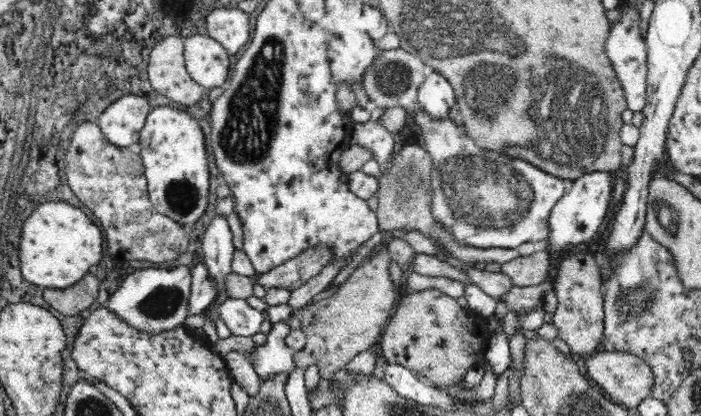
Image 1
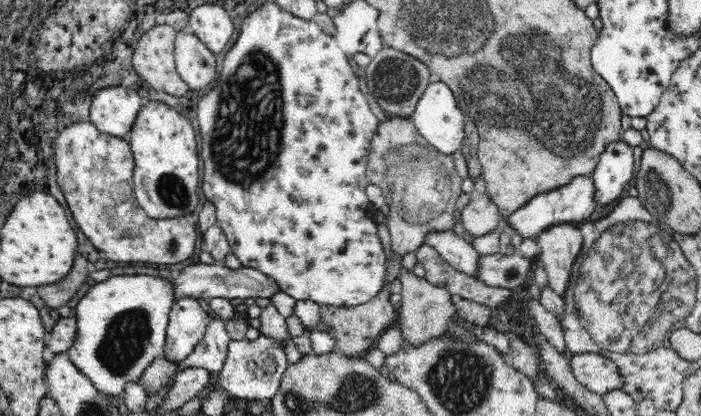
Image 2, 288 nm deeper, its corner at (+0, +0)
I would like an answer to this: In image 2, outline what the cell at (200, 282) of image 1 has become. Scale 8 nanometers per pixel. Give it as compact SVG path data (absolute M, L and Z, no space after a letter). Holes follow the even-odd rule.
M182 298L172 306L164 344L164 356L170 362L184 362L202 340L210 316L196 298Z

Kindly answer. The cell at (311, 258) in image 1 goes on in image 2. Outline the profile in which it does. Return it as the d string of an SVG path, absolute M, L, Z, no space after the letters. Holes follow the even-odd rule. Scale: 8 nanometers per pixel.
M196 262L196 264L190 264L186 266L184 270L178 272L178 276L172 280L172 286L174 286L174 300L182 300L182 298L226 298L226 300L246 300L246 298L272 298L274 294L282 292L280 286L276 284L274 278L266 276L264 272L260 270L254 270L254 268L246 268L246 266L240 266L240 268L230 268L230 266L224 266L224 264L202 264L202 262Z

